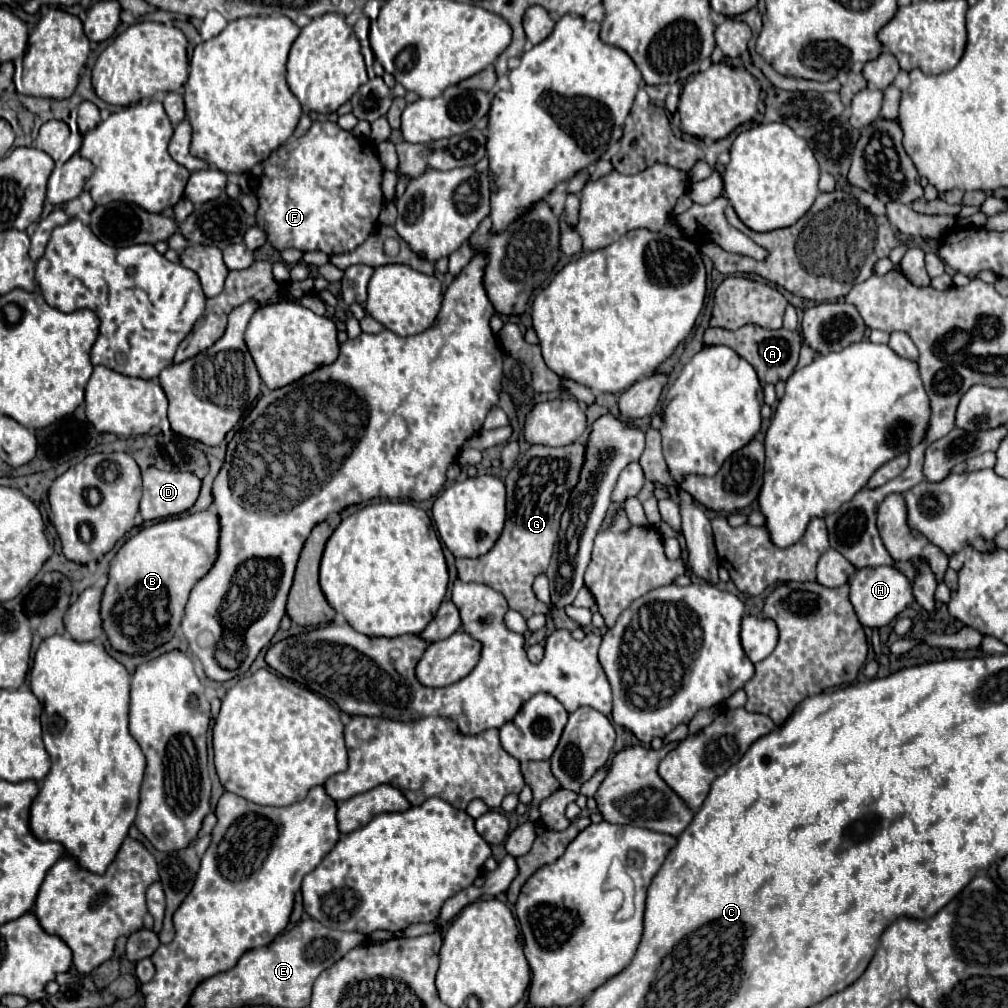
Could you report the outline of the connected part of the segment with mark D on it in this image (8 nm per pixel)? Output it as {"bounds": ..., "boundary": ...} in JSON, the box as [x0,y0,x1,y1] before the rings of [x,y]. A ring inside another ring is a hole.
{"bounds":[140,468,200,520],"boundary":[[[148,468],[142,472],[144,492],[140,514],[148,520],[160,520],[190,510],[200,494],[200,478],[192,472],[166,472]]]}

